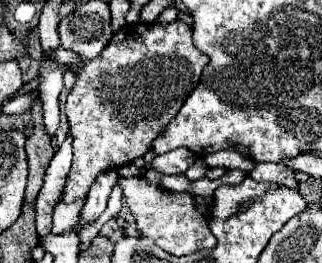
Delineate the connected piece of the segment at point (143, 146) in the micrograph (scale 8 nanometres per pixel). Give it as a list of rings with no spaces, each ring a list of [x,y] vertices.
[[[175,20],[169,24],[127,24],[113,34],[111,42],[97,58],[83,60],[81,56],[75,56],[75,52],[59,48],[57,60],[69,62],[69,68],[77,78],[65,104],[69,134],[73,136],[73,166],[67,178],[65,196],[53,212],[53,234],[63,234],[77,224],[87,192],[103,170],[131,164],[135,158],[149,151],[153,140],[161,136],[169,124],[169,106],[183,106],[185,98],[199,84],[201,72],[209,64],[209,58],[195,48],[191,28],[183,20]]]

